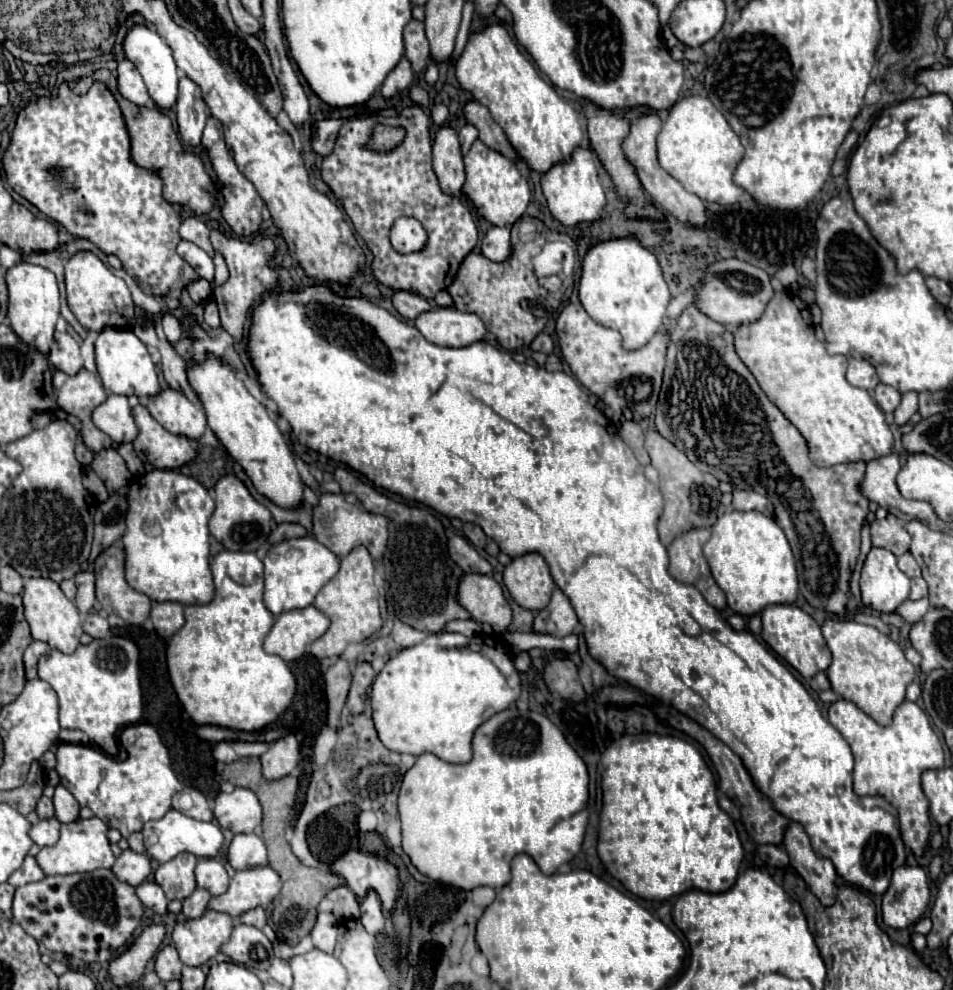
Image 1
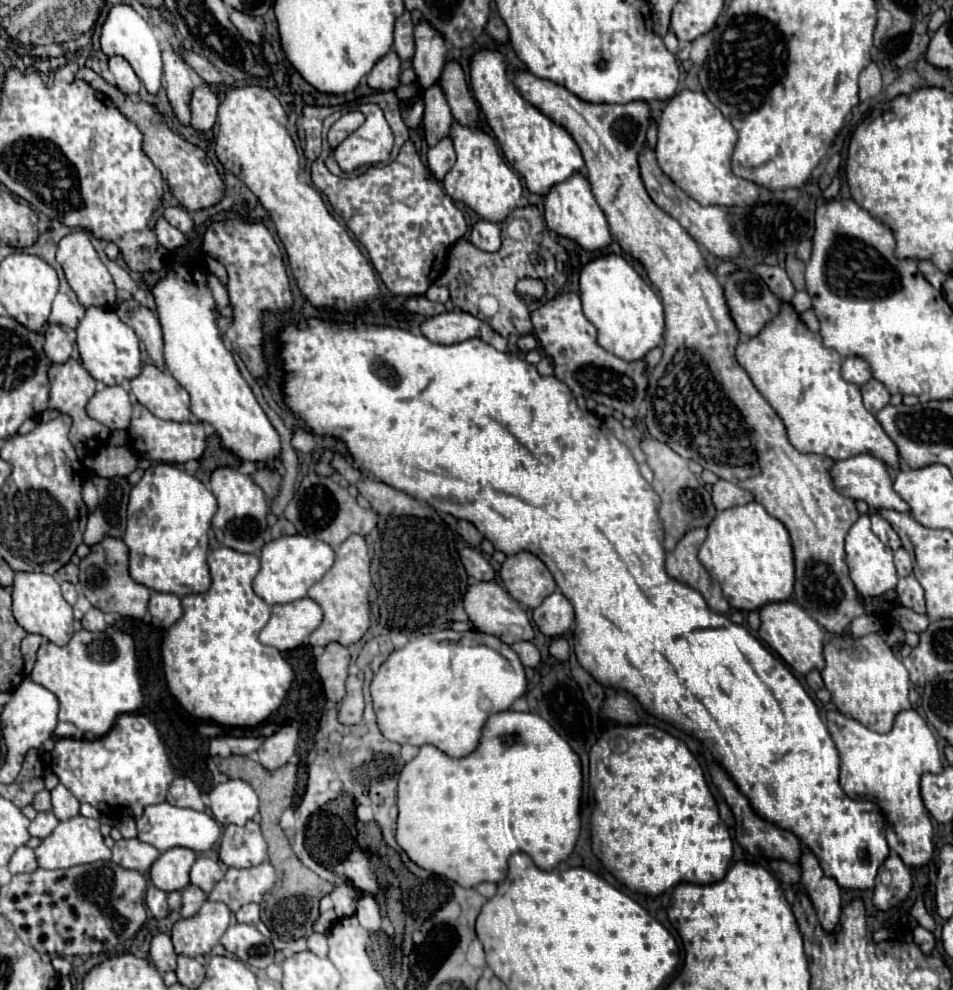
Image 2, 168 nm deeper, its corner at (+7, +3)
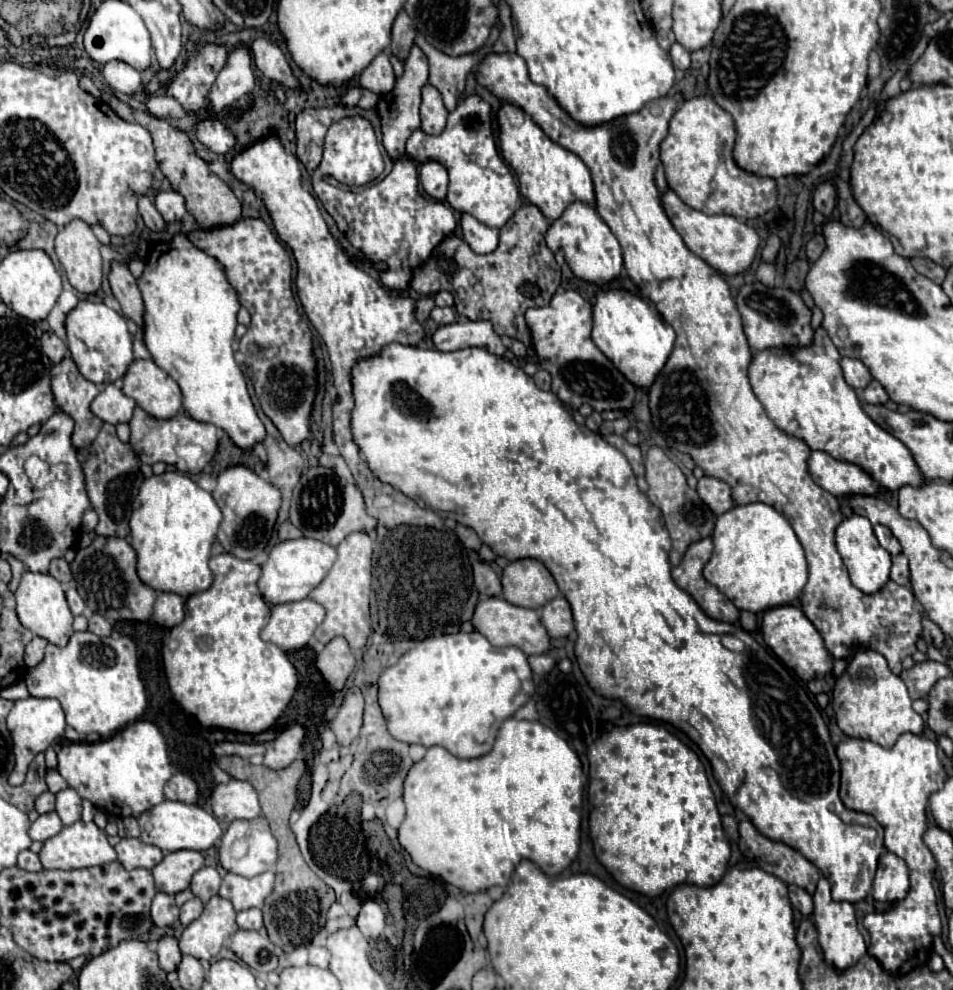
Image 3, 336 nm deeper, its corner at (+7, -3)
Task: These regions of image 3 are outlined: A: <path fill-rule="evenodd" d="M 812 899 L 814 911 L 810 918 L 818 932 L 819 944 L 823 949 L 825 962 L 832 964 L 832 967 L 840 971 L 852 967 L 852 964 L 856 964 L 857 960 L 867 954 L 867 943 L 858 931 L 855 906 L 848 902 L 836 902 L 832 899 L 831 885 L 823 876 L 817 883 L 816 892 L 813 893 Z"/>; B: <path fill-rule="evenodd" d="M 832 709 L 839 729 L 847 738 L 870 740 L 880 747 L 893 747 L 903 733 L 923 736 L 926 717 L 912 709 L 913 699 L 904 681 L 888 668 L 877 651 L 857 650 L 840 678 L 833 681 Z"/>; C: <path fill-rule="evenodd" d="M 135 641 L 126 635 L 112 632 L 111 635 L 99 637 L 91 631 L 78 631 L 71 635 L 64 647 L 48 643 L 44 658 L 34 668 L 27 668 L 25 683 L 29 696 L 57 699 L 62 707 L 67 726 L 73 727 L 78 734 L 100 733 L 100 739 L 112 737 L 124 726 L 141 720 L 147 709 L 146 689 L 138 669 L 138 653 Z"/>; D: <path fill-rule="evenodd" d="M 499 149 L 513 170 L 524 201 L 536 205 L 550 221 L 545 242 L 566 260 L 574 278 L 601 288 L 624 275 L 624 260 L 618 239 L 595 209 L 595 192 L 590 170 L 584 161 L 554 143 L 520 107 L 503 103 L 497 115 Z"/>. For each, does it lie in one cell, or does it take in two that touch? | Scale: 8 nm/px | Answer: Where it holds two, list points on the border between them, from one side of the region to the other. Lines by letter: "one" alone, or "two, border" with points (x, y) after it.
A: one
B: one
C: one
D: two, border (594, 206), (581, 201), (572, 202), (557, 218), (550, 222)

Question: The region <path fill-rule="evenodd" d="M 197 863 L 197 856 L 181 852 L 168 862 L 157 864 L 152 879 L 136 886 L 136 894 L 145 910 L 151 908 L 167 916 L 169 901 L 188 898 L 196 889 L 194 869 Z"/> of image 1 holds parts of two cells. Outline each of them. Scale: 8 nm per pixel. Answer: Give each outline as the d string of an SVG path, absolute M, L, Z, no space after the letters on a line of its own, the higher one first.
M181 852L168 862L153 868L152 879L163 889L168 901L185 900L196 889L194 869L198 863L197 856L190 852Z
M153 879L146 880L146 882L136 886L136 894L143 903L145 910L149 911L149 908L151 908L153 912L167 916L169 901L161 886L156 884Z

